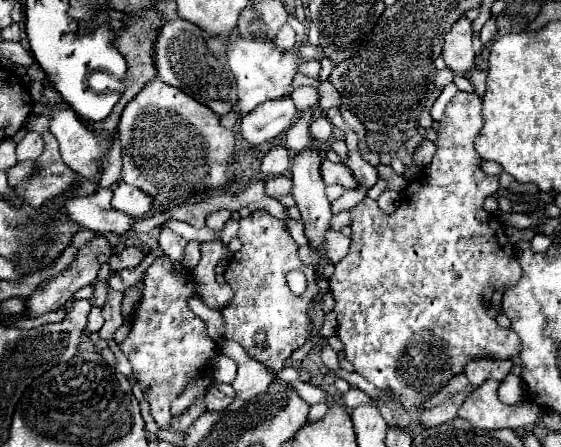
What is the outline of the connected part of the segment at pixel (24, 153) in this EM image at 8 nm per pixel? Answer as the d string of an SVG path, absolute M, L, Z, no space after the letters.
M26 132L26 136L16 146L16 158L20 162L24 160L36 160L44 150L44 140L36 132Z

